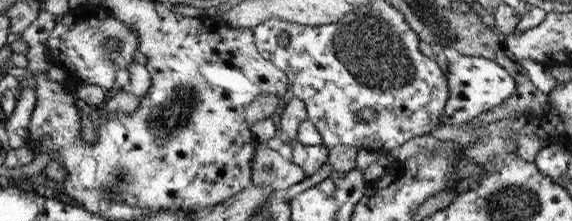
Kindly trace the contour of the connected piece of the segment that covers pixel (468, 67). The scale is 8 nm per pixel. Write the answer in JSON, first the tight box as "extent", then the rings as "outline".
{"extent":[441,56,515,126],"outline":[[[458,56],[448,62],[447,85],[449,97],[441,112],[443,124],[460,126],[476,118],[482,112],[493,109],[503,103],[512,93],[515,82],[506,69],[501,68],[495,61],[478,56]]]}

